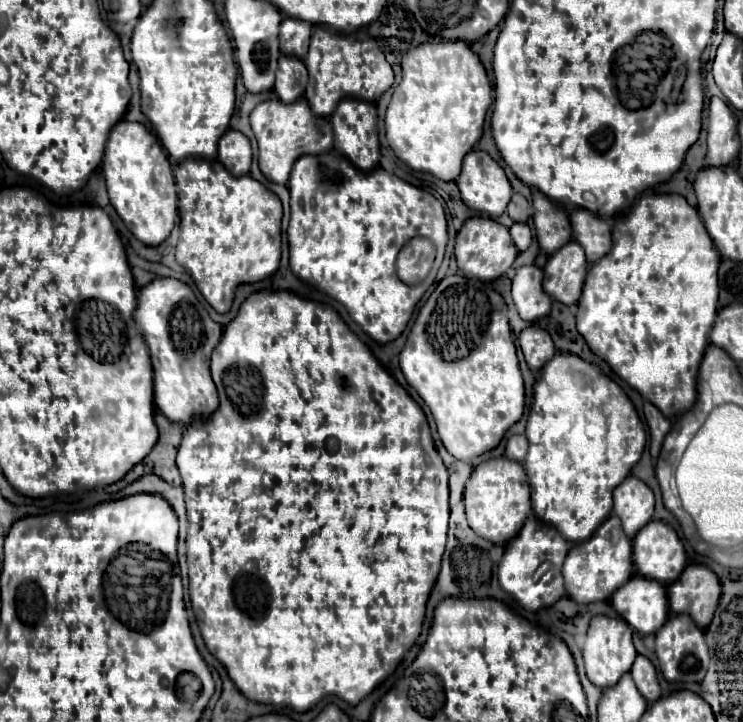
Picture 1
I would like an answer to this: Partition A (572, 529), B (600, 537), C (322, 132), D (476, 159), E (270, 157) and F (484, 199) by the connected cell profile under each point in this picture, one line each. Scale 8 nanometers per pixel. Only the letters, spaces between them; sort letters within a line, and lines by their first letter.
A
B
C E
D F

